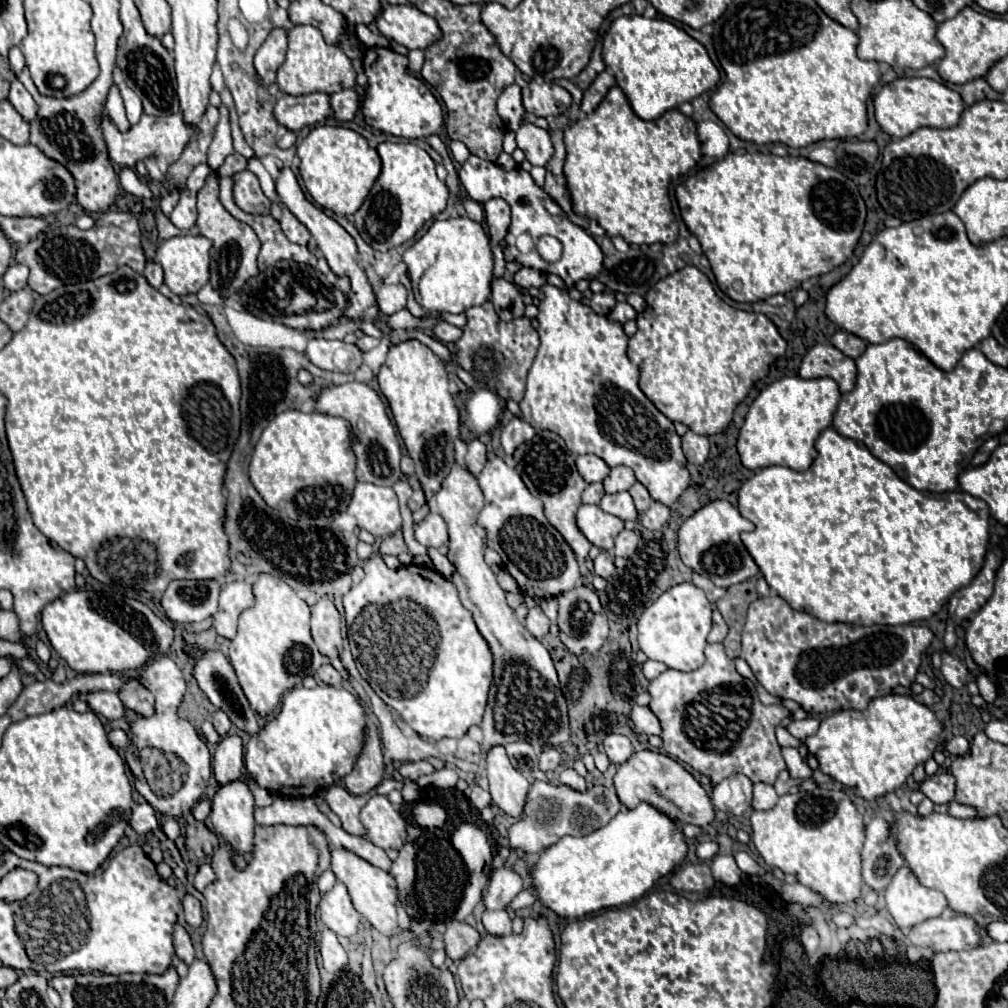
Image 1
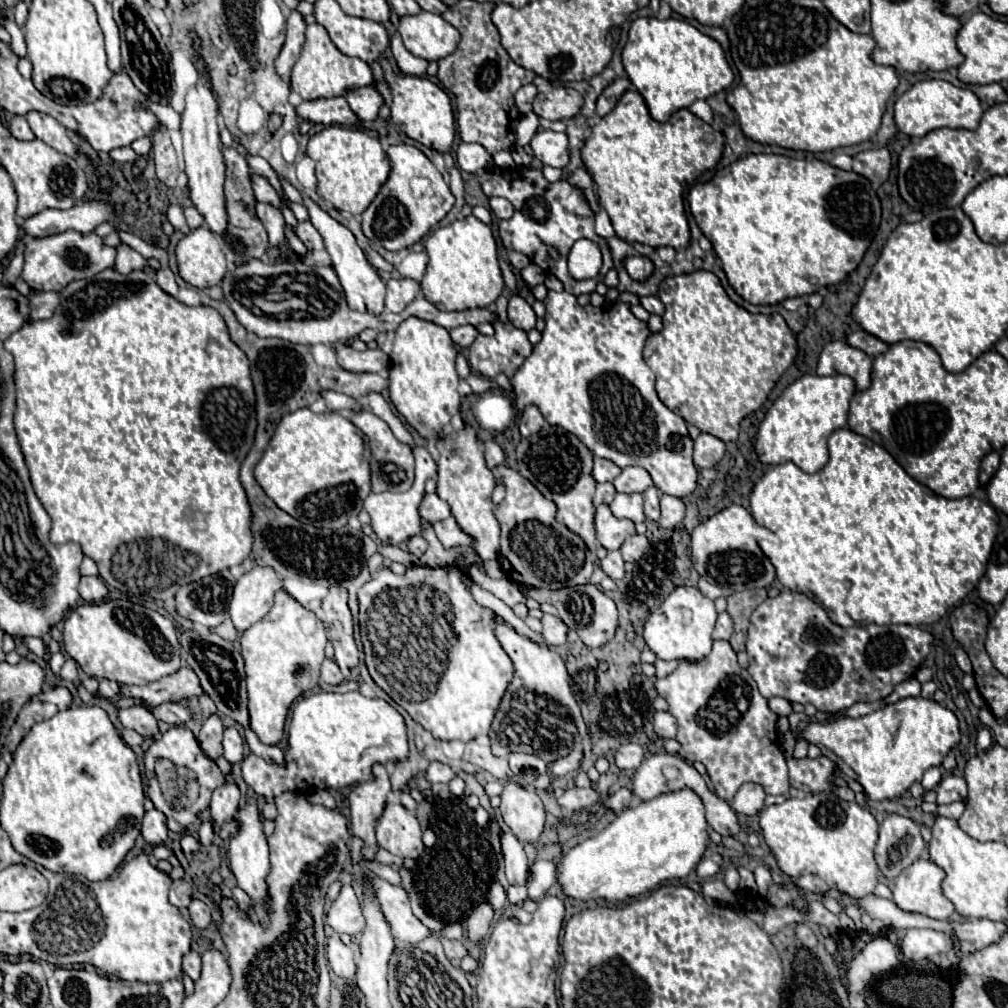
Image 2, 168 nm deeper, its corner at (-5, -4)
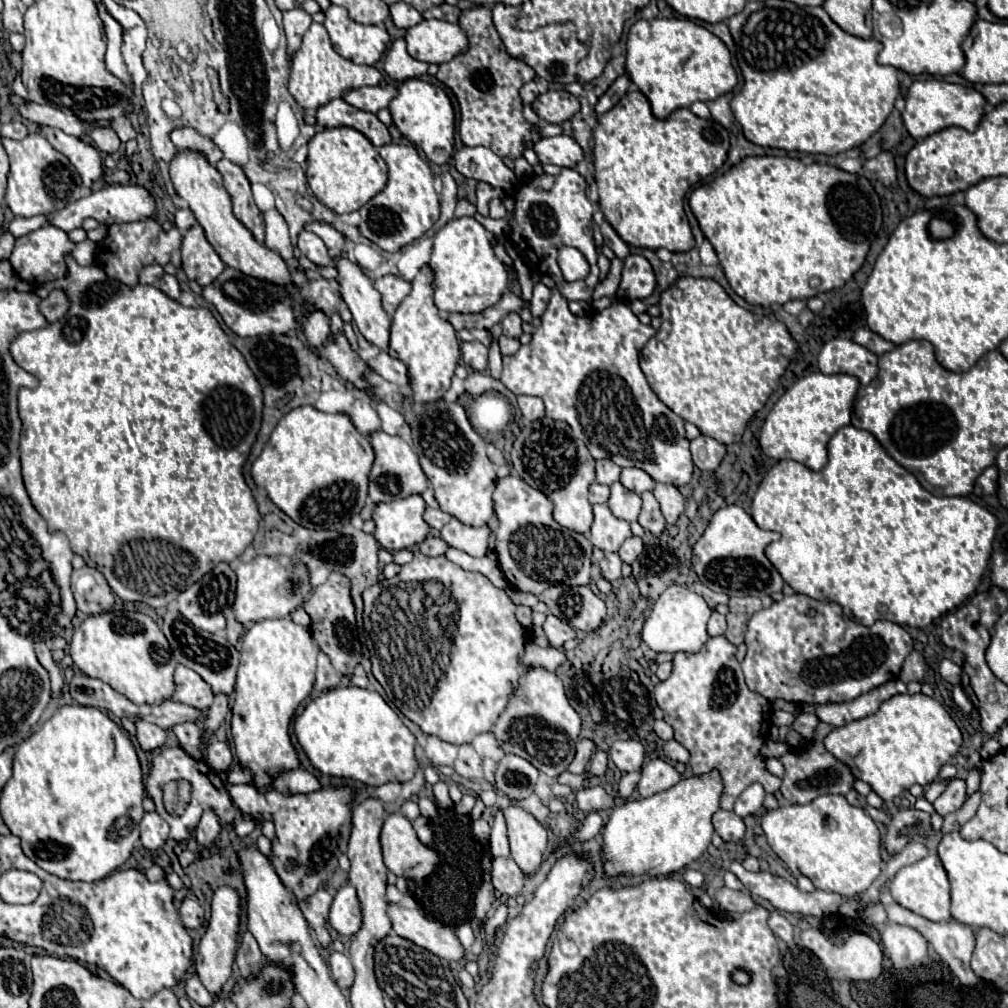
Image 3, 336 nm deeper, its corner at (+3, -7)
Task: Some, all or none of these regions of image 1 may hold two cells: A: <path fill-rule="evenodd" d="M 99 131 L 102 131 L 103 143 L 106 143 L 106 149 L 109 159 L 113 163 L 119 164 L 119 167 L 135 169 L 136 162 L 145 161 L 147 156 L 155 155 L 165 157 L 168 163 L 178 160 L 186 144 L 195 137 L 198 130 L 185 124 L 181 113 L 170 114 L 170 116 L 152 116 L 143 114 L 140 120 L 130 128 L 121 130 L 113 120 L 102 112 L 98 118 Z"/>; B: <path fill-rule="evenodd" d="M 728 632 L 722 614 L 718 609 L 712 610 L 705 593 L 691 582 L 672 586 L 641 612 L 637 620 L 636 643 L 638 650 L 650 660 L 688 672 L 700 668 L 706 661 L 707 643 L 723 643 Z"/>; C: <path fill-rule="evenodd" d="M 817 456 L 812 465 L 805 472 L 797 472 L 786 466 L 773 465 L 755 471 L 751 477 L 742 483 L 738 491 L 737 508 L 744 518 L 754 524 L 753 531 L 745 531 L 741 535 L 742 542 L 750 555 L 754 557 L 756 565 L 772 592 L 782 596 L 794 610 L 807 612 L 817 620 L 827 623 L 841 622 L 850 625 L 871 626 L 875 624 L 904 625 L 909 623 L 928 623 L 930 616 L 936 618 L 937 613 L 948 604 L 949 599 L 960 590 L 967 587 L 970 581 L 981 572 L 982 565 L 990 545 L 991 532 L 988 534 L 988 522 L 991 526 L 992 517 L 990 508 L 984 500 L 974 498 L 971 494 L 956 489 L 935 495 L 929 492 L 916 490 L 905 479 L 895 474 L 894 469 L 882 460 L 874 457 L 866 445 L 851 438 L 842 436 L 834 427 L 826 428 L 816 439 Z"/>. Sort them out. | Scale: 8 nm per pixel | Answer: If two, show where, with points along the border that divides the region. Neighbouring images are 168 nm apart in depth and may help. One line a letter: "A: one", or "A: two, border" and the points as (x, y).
A: one
B: two, border (713, 611), (711, 626), (706, 636), (707, 642)
C: one

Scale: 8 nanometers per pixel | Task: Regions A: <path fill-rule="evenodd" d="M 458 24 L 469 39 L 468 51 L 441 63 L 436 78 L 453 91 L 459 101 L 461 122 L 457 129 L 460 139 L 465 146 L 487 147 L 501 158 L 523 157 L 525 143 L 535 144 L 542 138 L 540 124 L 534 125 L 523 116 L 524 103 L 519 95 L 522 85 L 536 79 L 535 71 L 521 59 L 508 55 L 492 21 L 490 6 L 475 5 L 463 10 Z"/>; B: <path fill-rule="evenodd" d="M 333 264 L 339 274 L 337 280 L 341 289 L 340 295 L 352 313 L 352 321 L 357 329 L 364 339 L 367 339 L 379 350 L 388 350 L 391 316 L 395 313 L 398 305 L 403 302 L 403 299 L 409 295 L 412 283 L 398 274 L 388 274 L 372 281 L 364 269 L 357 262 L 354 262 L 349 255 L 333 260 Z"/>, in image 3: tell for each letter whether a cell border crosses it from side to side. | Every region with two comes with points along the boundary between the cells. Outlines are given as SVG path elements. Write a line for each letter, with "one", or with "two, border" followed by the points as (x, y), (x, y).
A: one
B: two, border (373, 281), (371, 283), (380, 295), (382, 308), (390, 317)

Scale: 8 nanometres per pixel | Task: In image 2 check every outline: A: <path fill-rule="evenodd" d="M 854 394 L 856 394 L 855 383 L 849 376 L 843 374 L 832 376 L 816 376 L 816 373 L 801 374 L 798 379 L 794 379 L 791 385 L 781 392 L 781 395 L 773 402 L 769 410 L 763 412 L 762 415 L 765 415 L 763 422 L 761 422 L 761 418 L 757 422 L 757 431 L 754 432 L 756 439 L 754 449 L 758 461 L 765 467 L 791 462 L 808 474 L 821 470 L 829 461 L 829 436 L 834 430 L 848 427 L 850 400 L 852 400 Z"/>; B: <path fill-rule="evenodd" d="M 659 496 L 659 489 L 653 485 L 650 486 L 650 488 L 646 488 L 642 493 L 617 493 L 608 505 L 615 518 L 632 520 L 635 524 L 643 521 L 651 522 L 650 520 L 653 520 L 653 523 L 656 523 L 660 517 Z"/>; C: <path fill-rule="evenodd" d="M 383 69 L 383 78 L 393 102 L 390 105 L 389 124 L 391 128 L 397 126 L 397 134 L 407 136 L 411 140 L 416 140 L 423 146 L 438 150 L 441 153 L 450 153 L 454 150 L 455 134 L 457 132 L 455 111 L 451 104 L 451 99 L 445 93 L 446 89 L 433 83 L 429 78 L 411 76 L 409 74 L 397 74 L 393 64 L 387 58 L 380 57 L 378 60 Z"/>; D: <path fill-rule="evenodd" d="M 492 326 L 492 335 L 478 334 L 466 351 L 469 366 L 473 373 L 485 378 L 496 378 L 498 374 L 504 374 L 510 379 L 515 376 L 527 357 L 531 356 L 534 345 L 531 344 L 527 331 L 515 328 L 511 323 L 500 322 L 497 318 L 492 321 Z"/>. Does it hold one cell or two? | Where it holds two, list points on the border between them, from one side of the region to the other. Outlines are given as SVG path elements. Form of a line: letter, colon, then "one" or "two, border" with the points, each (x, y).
A: one
B: two, border (642, 493), (643, 513), (647, 520)
C: one
D: one

